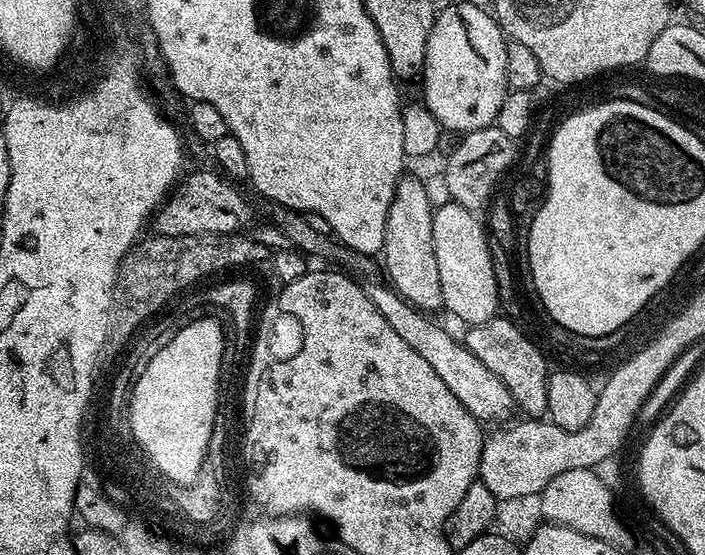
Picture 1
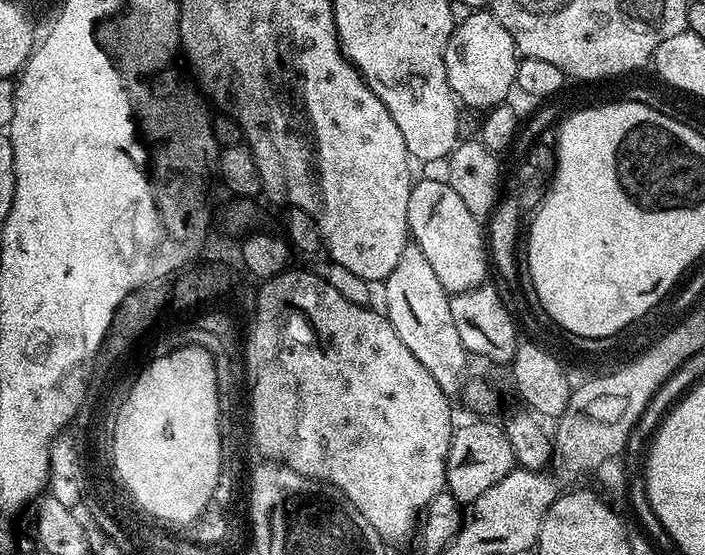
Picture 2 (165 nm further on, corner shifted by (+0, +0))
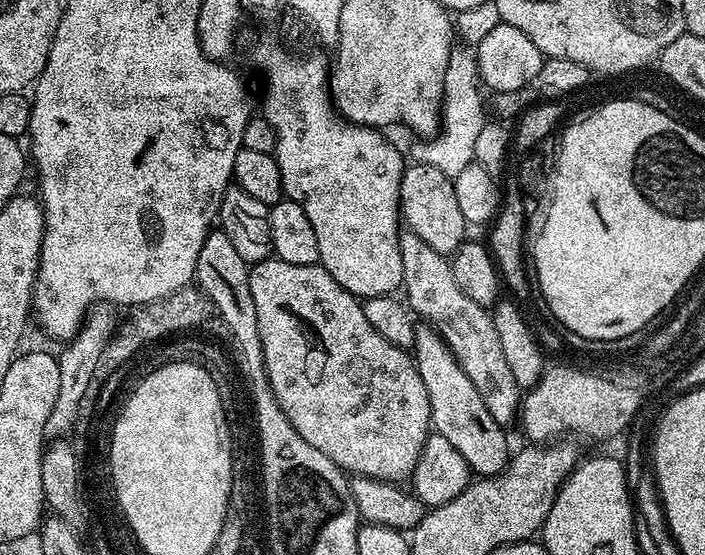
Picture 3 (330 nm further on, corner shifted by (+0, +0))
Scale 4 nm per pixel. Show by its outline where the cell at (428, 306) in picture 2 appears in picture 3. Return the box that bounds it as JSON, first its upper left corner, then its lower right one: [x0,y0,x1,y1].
[414,327,510,477]

